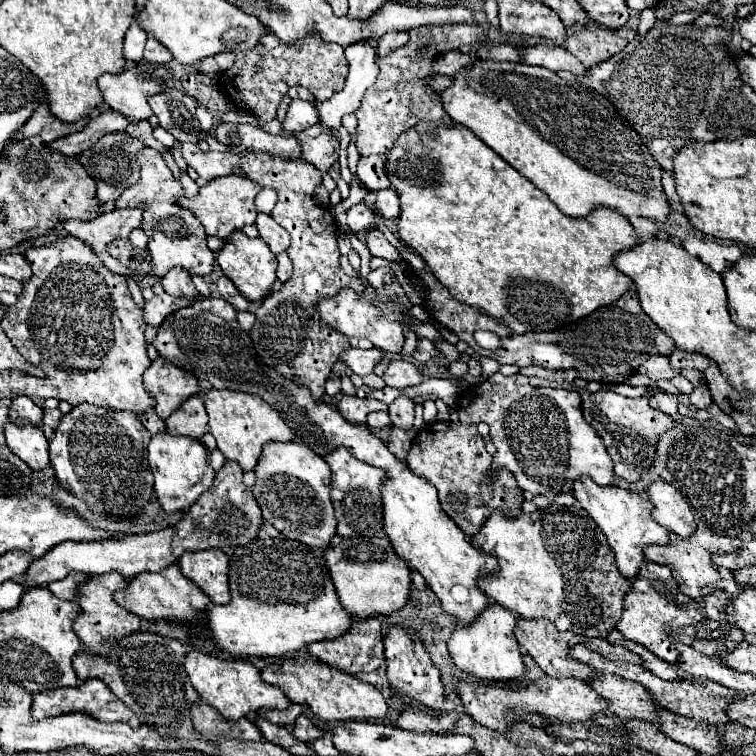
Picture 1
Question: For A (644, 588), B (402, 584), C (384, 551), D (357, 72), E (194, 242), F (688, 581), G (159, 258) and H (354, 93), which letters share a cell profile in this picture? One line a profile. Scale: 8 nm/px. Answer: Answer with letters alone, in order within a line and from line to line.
A
B C
D H
E G
F

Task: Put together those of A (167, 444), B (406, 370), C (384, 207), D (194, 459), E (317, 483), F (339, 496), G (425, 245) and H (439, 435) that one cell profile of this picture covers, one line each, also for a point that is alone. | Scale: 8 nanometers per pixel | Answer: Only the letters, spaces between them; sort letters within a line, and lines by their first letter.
A D
B
C
E
F
G
H

